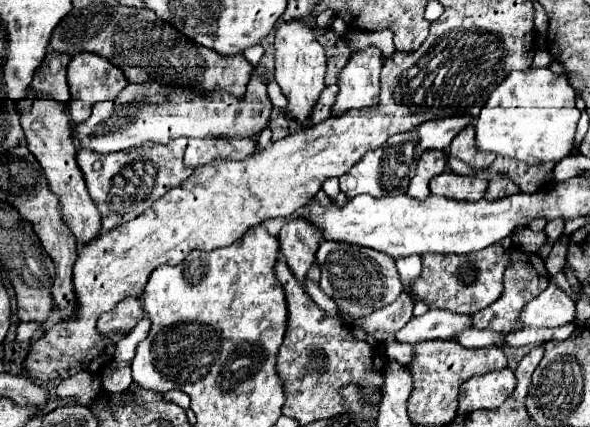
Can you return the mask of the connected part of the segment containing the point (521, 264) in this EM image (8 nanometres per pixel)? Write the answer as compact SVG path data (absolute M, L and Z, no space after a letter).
M515 249L511 253L511 263L509 263L509 267L505 269L505 275L503 275L503 293L501 293L501 297L491 307L485 307L485 309L473 313L473 327L493 329L493 331L499 331L499 333L509 333L509 331L519 329L517 313L521 313L521 307L527 301L535 299L547 287L547 283L549 283L549 277L547 277L547 269L545 269L543 259L539 255Z

